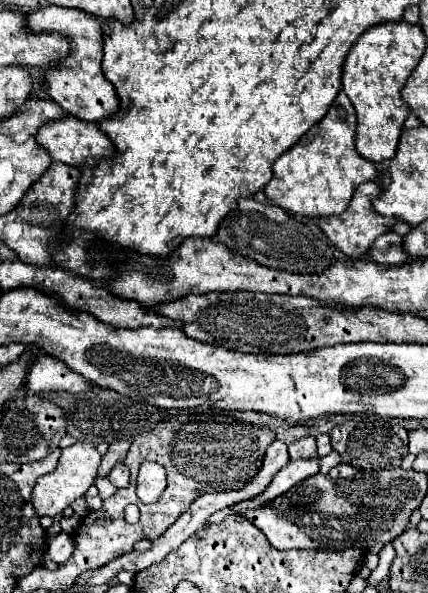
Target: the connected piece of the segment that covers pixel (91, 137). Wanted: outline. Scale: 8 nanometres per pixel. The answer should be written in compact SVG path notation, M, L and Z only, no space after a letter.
M70 115L44 123L36 133L36 141L40 147L44 147L50 153L54 161L60 161L72 167L82 167L88 157L112 157L114 155L112 141L98 129L96 123L88 123L88 121L70 117Z

